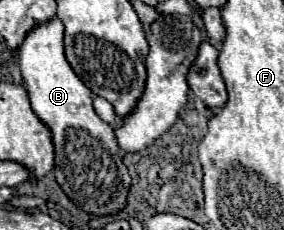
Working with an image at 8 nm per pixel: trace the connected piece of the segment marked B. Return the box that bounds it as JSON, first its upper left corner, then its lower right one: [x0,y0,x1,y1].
[18,16,130,214]

